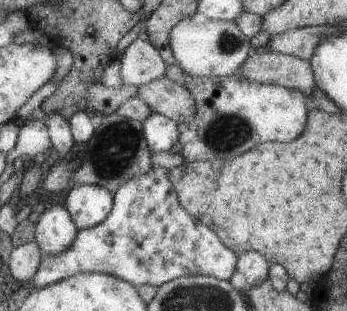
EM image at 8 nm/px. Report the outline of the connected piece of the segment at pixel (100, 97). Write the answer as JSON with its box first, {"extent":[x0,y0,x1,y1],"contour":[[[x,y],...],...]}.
{"extent":[90,83,139,115],"contour":[[[102,83],[95,84],[91,86],[90,106],[96,112],[109,115],[130,97],[136,97],[138,94],[139,87],[136,85],[122,85],[121,87],[113,88],[105,87]]]}

